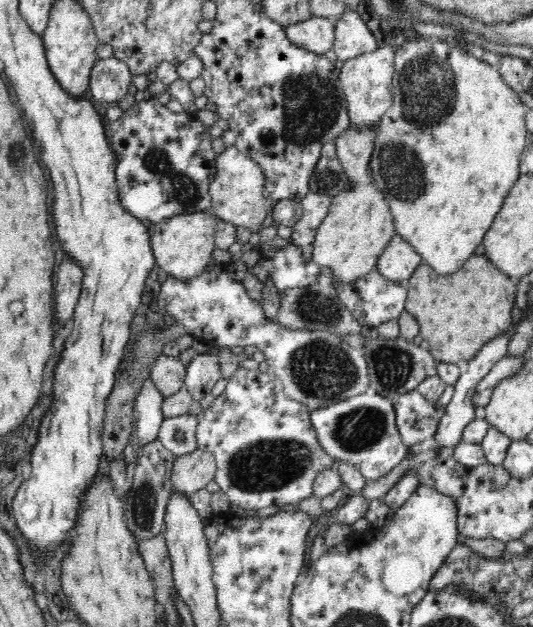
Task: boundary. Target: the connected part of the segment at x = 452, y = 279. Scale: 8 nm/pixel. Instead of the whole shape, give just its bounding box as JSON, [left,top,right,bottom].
[405,256,516,364]

